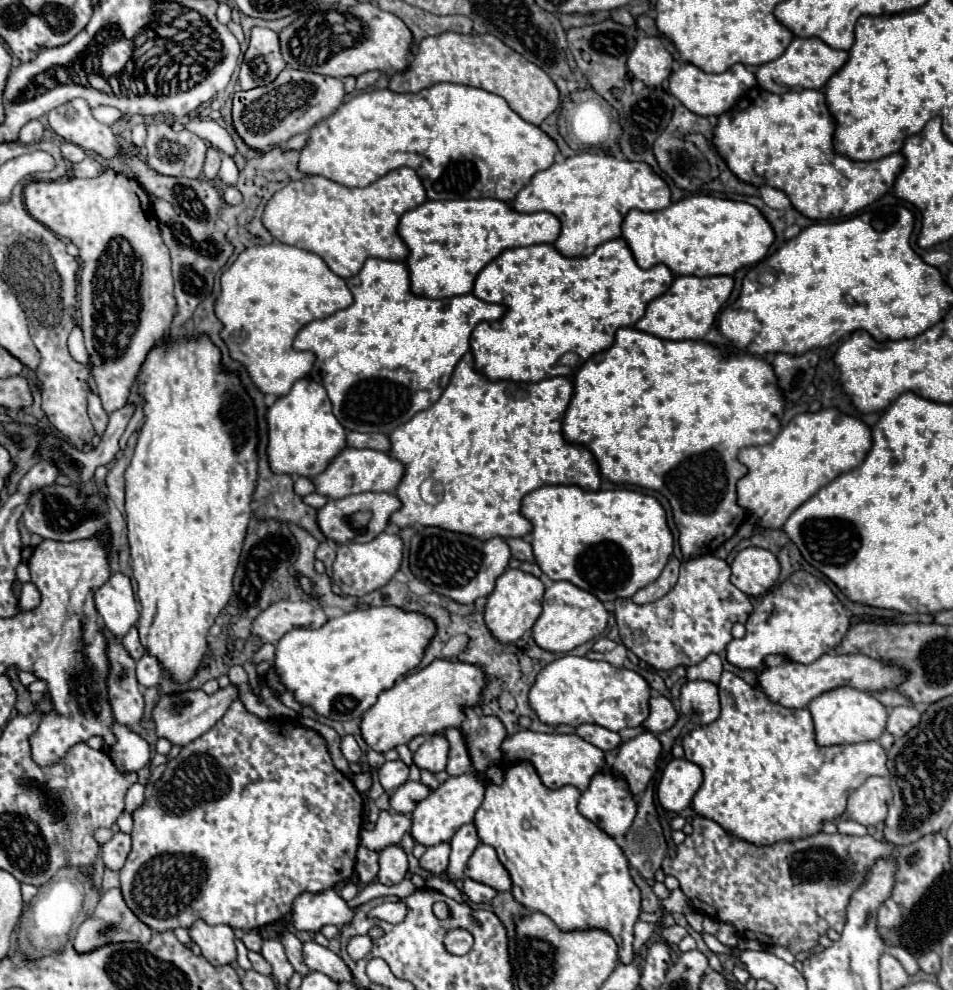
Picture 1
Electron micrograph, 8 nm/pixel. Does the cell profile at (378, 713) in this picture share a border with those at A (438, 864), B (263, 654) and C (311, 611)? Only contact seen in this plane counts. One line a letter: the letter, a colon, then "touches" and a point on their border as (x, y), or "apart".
A: apart
B: apart
C: apart

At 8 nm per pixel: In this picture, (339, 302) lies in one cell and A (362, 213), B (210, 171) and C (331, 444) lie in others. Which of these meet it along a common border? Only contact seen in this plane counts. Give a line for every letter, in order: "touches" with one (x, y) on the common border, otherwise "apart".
A: touches (314, 254)
B: apart
C: touches (292, 386)

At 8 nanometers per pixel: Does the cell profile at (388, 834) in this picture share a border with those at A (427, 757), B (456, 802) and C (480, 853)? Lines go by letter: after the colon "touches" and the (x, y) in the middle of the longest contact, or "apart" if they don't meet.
A: apart
B: touches (410, 822)
C: apart

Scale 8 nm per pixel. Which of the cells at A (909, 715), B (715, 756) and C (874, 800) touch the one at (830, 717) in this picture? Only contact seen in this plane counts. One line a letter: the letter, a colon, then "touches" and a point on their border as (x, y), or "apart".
A: touches (886, 719)
B: touches (832, 744)
C: apart

